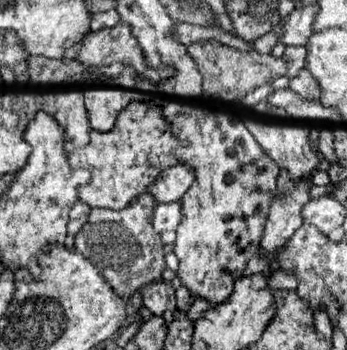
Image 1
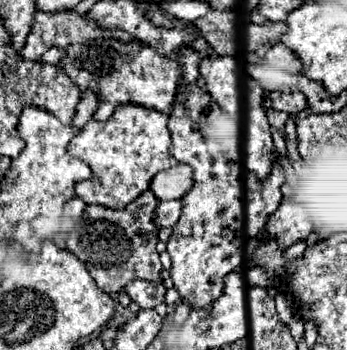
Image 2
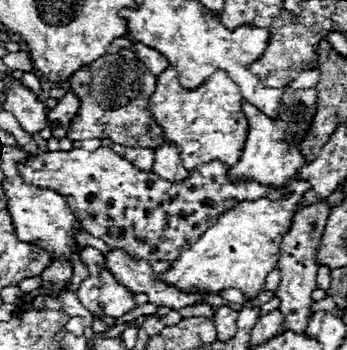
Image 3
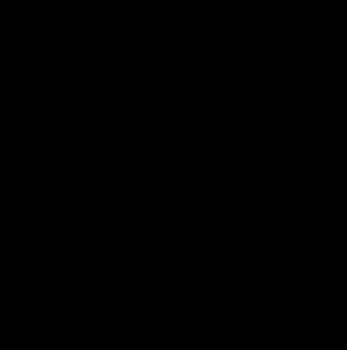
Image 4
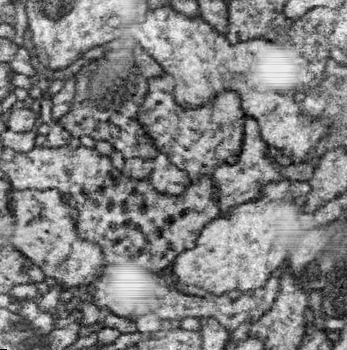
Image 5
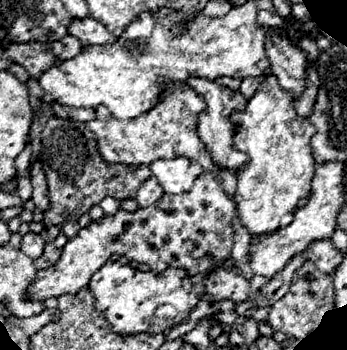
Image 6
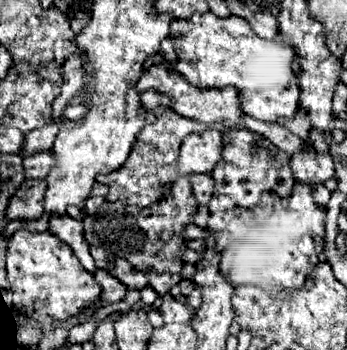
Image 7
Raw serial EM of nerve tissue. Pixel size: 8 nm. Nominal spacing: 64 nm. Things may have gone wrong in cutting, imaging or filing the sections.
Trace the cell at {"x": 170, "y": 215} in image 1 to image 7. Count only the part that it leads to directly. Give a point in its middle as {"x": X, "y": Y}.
{"x": 203, "y": 184}

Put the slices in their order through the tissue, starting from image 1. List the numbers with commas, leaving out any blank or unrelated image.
1, 2, 3, 5, 6, 7

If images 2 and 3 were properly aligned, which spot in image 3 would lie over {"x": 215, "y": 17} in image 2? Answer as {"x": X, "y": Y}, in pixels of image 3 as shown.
{"x": 327, "y": 215}

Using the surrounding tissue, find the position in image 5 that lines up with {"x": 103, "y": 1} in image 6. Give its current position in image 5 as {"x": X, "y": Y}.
{"x": 248, "y": 9}

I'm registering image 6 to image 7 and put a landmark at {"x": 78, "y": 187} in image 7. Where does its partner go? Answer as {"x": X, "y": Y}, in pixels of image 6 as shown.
{"x": 82, "y": 93}

